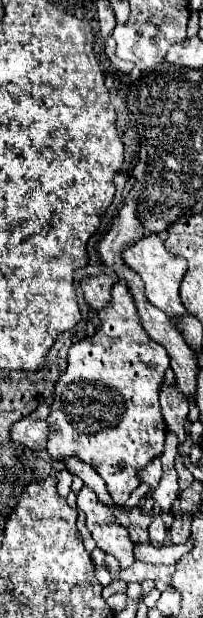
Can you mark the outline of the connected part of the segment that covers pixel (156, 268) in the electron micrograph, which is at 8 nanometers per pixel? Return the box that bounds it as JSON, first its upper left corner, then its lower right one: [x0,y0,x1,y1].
[123,235,187,319]

